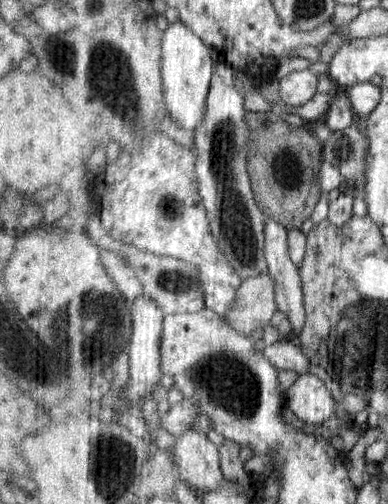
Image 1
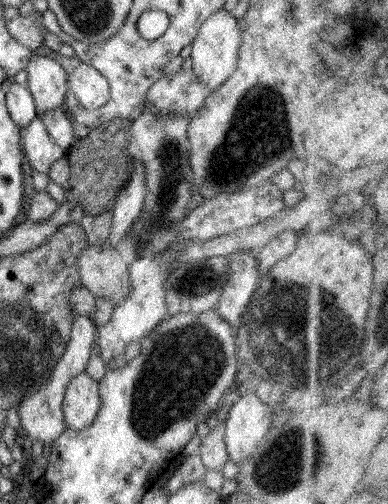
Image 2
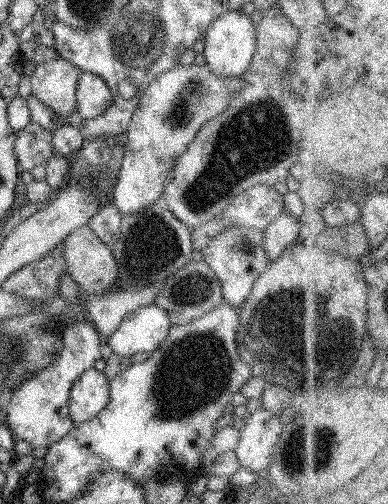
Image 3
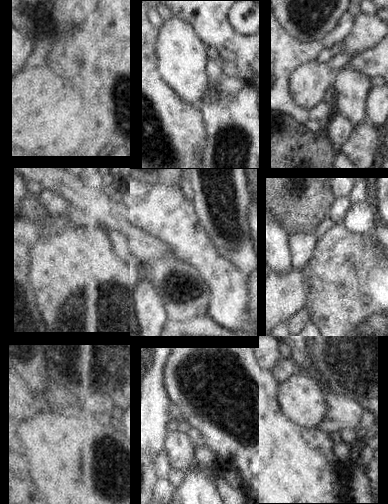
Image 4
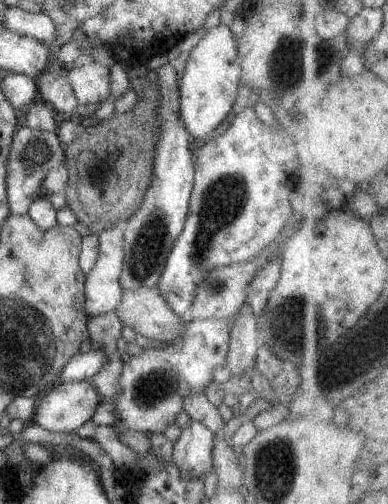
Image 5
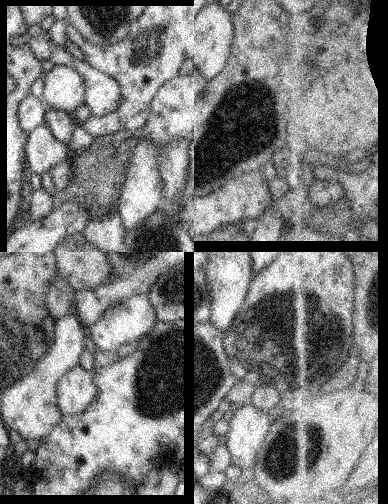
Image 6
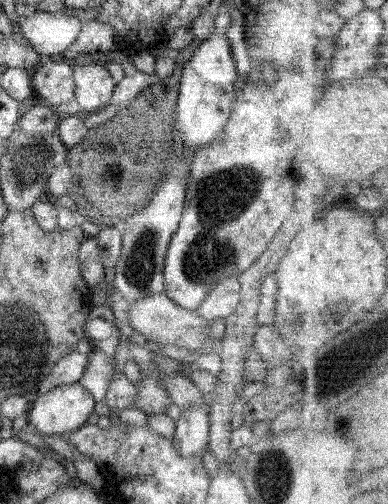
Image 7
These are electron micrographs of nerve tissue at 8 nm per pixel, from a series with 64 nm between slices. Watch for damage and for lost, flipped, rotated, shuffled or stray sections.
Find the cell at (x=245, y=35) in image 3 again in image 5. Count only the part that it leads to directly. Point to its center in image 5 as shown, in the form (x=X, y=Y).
(x=208, y=84)

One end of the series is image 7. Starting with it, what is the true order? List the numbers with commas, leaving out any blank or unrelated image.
7, 5, 1, 4, 2, 6, 3

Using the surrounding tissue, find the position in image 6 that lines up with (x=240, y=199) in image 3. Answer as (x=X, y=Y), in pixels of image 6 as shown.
(x=231, y=185)

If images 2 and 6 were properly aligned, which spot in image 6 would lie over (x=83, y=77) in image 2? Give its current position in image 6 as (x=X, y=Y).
(x=97, y=82)

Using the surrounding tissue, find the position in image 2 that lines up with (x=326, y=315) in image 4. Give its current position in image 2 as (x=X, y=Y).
(x=68, y=297)

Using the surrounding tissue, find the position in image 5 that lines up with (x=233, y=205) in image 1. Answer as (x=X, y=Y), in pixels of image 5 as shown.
(x=160, y=207)

